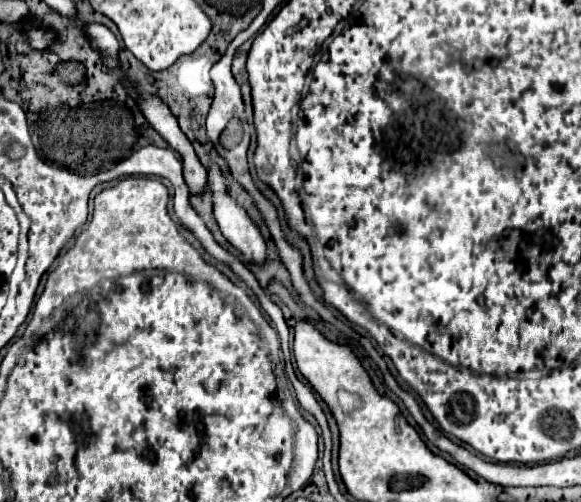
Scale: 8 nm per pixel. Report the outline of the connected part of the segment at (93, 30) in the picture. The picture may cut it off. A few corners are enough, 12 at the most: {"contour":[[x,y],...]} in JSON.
{"contour":[[91,22],[87,34],[99,52],[119,60],[119,42],[107,26]]}

